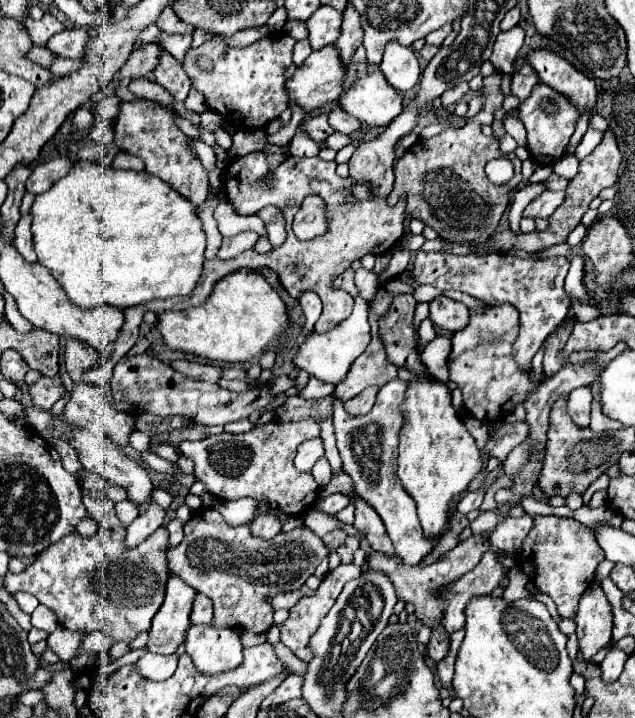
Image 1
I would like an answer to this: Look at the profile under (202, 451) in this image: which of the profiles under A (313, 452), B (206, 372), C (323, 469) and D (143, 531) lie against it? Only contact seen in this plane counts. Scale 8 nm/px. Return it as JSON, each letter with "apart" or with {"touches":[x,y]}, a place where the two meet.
{"A":{"touches":[295,454]},"B":"apart","C":{"touches":[314,479]},"D":"apart"}

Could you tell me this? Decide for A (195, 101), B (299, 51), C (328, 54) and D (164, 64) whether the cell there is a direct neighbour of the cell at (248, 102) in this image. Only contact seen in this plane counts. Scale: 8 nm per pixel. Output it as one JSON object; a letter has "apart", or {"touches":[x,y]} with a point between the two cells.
{"A":{"touches":[202,95]},"B":{"touches":[292,53]},"C":{"touches":[285,92]},"D":{"touches":[186,73]}}

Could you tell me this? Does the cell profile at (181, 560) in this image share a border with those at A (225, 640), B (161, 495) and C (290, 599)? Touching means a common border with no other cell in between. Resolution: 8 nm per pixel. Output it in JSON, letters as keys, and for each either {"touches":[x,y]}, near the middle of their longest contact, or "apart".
{"A":{"touches":[223,627]},"B":"apart","C":{"touches":[281,593]}}

